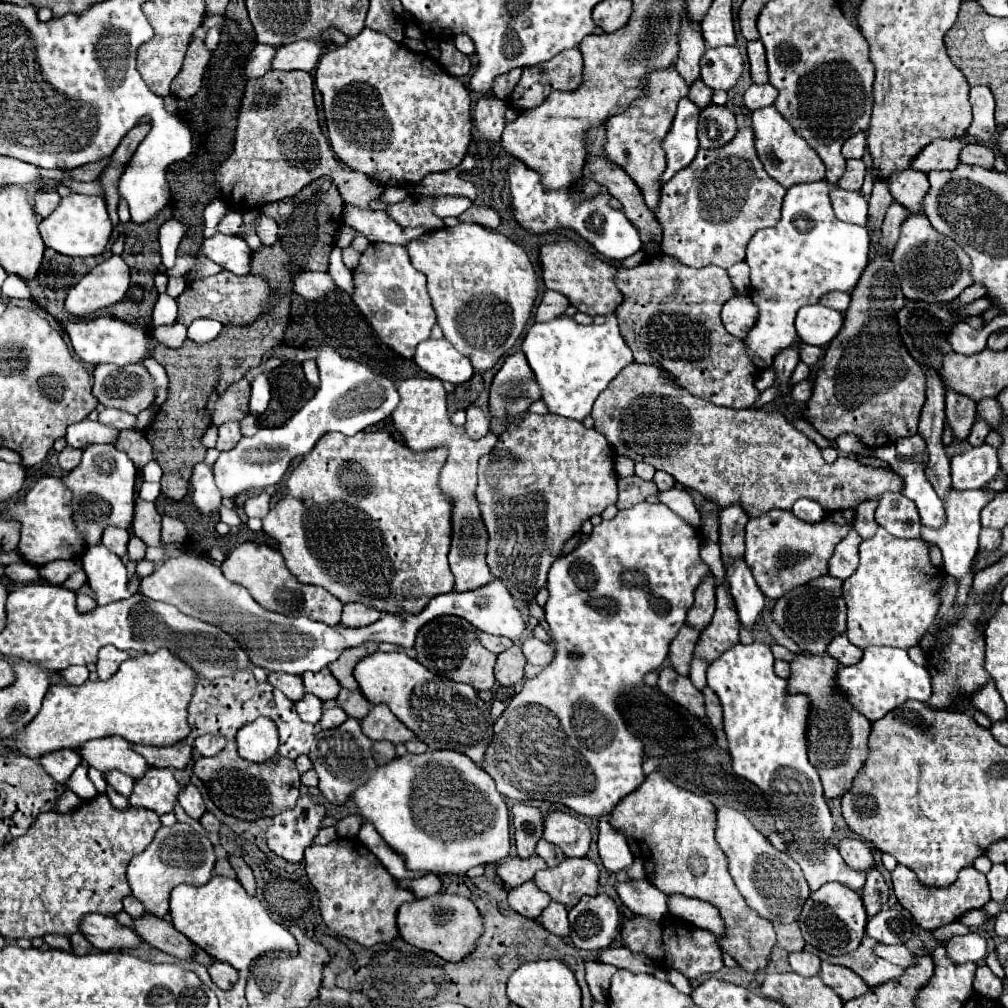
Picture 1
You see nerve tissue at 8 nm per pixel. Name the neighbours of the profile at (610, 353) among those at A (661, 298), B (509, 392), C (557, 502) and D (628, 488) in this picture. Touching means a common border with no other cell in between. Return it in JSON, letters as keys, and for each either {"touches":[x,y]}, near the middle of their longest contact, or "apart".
{"A":{"touches":[622,336]},"B":{"touches":[532,372]},"C":{"touches":[565,416]},"D":"apart"}

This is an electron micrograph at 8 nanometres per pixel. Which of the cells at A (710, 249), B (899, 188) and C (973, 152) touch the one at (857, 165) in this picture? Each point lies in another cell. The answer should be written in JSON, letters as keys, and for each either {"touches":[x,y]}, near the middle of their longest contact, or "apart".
{"A":"apart","B":"apart","C":"apart"}

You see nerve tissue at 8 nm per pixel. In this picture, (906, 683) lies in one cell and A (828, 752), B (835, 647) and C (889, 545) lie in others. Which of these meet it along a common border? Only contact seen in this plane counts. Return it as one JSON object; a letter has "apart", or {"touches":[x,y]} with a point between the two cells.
{"A":{"touches":[848,699]},"B":{"touches":[854,663]},"C":{"touches":[886,646]}}

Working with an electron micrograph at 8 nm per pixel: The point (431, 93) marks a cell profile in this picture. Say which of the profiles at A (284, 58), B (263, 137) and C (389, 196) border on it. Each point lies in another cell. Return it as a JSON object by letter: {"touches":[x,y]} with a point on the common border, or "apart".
{"A":{"touches":[318,60]},"B":{"touches":[367,176]},"C":{"touches":[396,187]}}

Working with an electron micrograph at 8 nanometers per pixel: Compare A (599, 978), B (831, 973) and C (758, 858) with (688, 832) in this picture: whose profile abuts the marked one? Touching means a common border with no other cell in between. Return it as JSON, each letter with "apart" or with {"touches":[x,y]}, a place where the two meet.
{"A":"apart","B":"apart","C":{"touches":[732,877]}}

